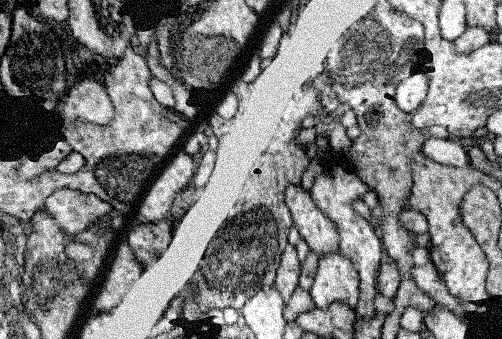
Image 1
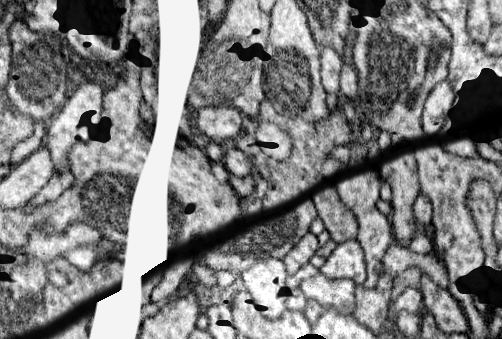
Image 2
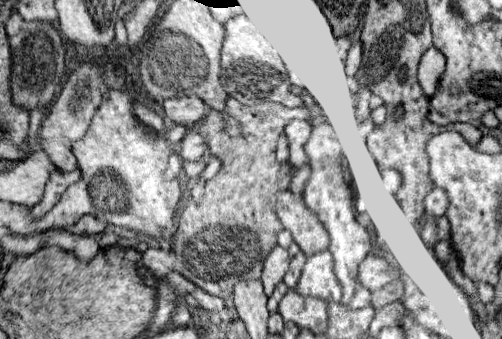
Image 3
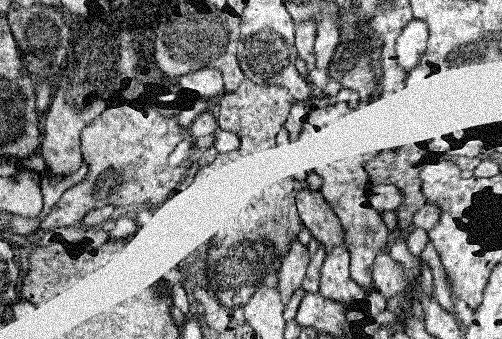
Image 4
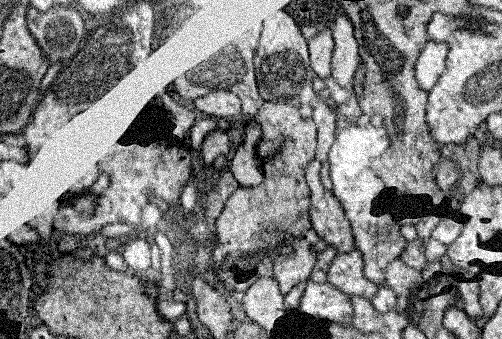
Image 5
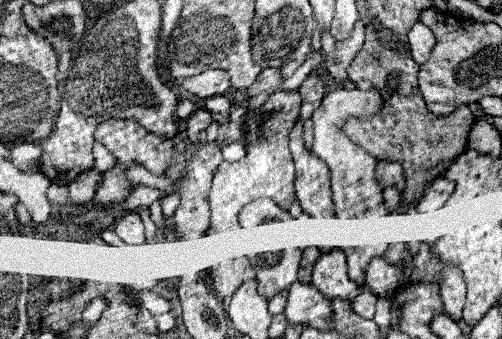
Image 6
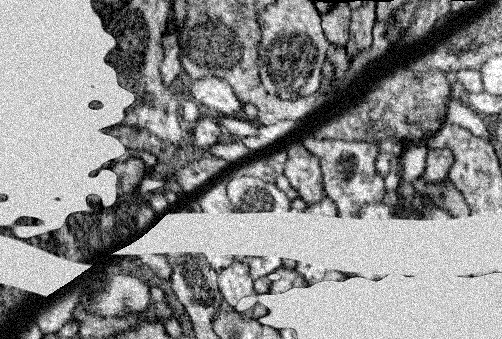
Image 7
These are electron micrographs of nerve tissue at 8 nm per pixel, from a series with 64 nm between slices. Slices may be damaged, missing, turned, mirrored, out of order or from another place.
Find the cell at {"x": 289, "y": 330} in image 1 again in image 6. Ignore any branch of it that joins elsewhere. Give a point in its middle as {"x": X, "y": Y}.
{"x": 278, "y": 327}

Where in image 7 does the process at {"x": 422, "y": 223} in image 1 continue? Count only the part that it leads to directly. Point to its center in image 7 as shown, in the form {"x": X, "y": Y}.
{"x": 438, "y": 160}

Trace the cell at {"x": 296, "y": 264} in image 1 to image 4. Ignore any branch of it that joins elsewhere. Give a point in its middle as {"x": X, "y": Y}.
{"x": 293, "y": 268}

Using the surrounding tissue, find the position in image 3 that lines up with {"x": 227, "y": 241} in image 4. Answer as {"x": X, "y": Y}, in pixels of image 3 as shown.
{"x": 199, "y": 230}

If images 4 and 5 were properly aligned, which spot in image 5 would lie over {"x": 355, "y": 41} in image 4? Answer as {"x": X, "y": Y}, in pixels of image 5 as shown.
{"x": 370, "y": 64}

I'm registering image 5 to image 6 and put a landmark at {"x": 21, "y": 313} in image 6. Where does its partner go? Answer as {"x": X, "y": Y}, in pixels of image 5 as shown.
{"x": 24, "y": 307}

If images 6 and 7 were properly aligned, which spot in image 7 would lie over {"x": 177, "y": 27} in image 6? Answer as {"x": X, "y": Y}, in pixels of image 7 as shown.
{"x": 186, "y": 24}

